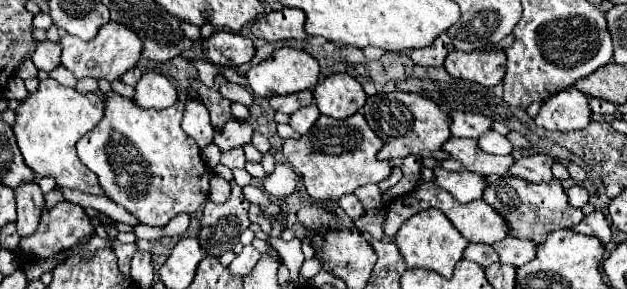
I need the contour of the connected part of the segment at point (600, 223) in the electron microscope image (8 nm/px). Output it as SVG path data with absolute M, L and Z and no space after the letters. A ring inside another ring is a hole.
M593 211L591 215L585 215L583 221L575 227L575 231L583 233L583 235L593 235L593 237L601 239L603 243L609 243L609 239L611 239L609 221L605 219L605 215L601 211Z

